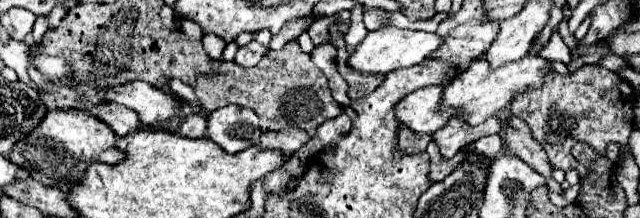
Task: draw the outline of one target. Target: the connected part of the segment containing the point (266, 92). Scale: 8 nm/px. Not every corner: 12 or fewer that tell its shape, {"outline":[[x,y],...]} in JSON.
{"outline":[[297,41],[245,69],[213,59],[193,89],[209,113],[253,109],[263,131],[313,133],[343,113]]}

